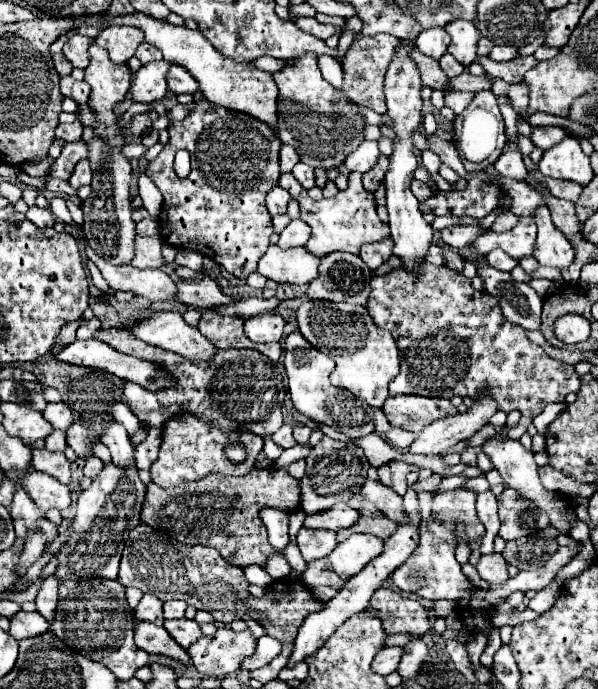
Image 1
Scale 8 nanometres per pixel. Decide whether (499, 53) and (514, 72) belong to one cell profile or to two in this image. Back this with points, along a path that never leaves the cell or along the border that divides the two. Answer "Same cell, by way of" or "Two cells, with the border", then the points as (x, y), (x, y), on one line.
Two cells, with the border (489, 57), (489, 59), (495, 60), (496, 62), (509, 62), (510, 60), (514, 61), (519, 55)

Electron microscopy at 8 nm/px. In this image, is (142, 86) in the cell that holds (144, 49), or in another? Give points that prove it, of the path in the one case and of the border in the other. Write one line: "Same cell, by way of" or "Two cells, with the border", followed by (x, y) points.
Two cells, with the border (143, 65), (155, 61), (160, 61), (163, 59)

